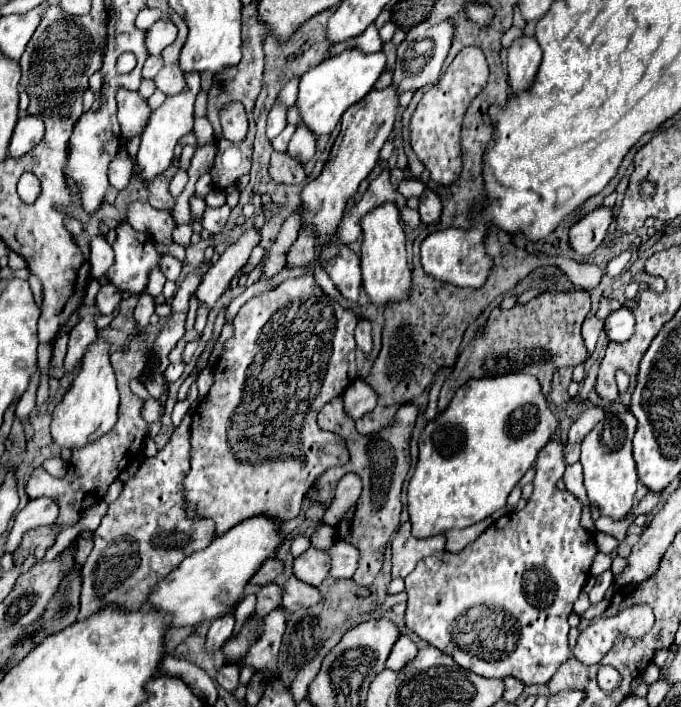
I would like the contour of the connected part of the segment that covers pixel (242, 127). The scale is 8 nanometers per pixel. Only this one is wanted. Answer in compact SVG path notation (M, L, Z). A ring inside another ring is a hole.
M238 101L228 103L220 109L220 122L223 135L228 141L232 141L232 143L244 141L244 137L248 133L248 119L246 119L244 107Z

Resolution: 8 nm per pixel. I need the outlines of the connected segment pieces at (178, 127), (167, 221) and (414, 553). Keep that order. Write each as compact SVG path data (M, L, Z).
M184 73L184 77L186 77L186 87L180 93L166 97L166 101L152 113L150 123L146 125L146 129L142 133L140 151L138 151L138 157L136 157L136 165L142 169L138 173L140 179L152 181L156 175L160 175L164 169L168 169L168 165L172 163L172 155L174 155L174 147L176 147L178 139L192 131L194 99L200 91L200 75L198 73Z
M134 201L128 205L126 221L136 229L146 233L156 243L172 243L172 231L176 227L168 211L154 209L150 203Z
M404 525L392 541L392 577L406 577L420 559L442 551L446 545L444 535L422 539L422 543L406 543L410 539L410 527Z

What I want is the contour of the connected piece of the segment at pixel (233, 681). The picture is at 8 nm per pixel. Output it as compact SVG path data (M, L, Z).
M222 665L220 669L218 669L218 675L216 675L216 681L218 681L218 685L222 685L226 691L234 691L236 687L238 687L238 673L240 673L240 669L236 667L236 665Z

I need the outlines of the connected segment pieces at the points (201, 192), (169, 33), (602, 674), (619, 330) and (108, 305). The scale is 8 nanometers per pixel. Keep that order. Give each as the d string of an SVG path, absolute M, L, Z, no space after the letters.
M204 173L204 175L200 175L200 179L198 179L198 183L196 183L196 197L206 197L210 191L214 189L214 185L212 185L212 177L208 175L208 173Z
M156 21L150 29L146 29L146 49L148 49L148 55L160 55L164 51L164 47L174 43L176 35L178 35L178 29L176 29L174 23Z
M600 667L600 671L598 671L600 689L612 691L618 685L618 681L620 681L620 673L614 667Z
M620 307L604 321L604 331L610 341L628 341L634 333L634 325L636 319L632 317L632 311L628 307Z
M104 283L96 295L96 309L100 315L108 315L114 311L116 303L122 299L120 289L116 289L112 283Z

